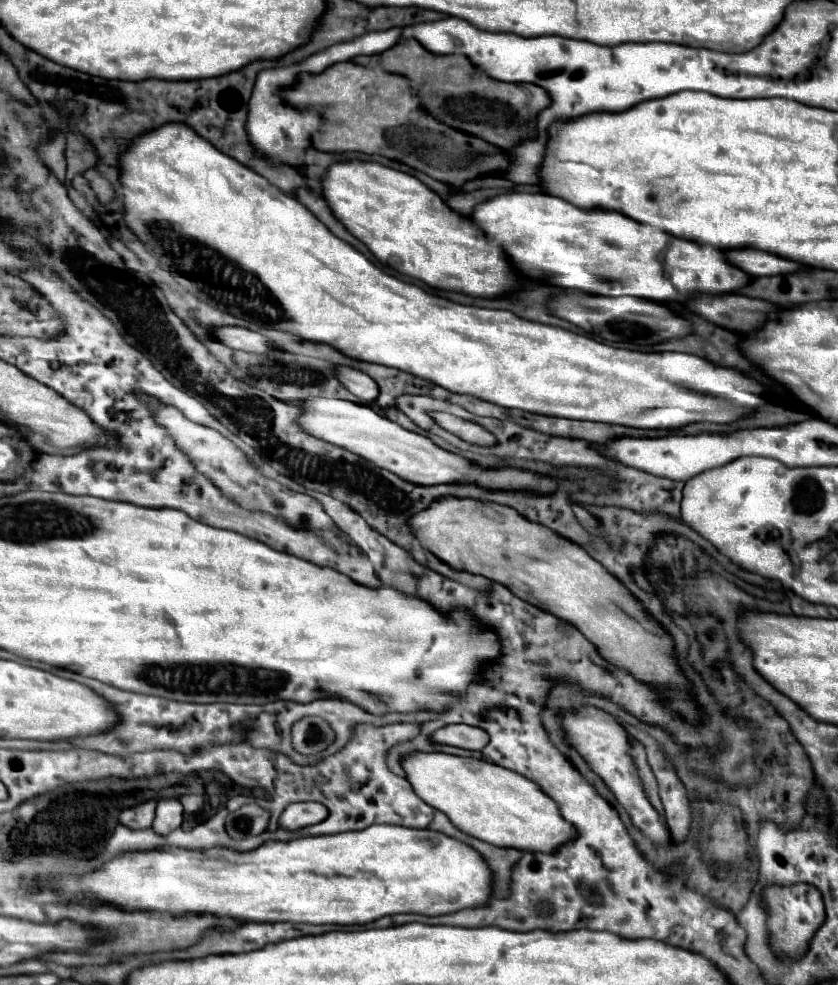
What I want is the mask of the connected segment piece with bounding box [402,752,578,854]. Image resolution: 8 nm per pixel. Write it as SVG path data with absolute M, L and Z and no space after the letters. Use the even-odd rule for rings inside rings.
M416 752L404 762L414 792L432 808L444 812L462 832L500 848L554 854L562 844L578 838L574 824L562 818L560 806L542 788L498 764L450 754Z

